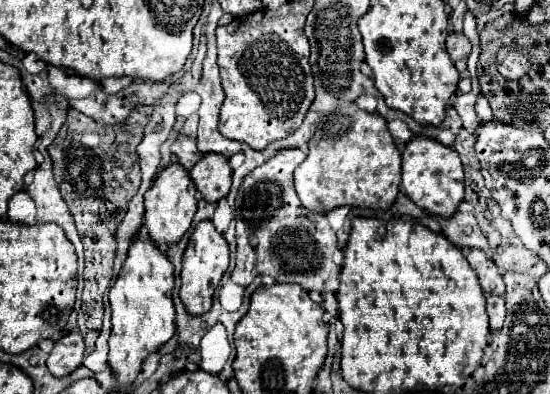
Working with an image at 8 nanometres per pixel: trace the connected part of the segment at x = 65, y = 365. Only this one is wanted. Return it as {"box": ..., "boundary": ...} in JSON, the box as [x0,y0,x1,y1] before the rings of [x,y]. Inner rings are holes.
{"box":[47,332,85,376],"boundary":[[[69,332],[55,342],[53,352],[49,354],[49,360],[47,360],[47,368],[55,376],[65,376],[73,372],[77,366],[81,366],[83,352],[85,352],[83,336],[79,332]]]}

